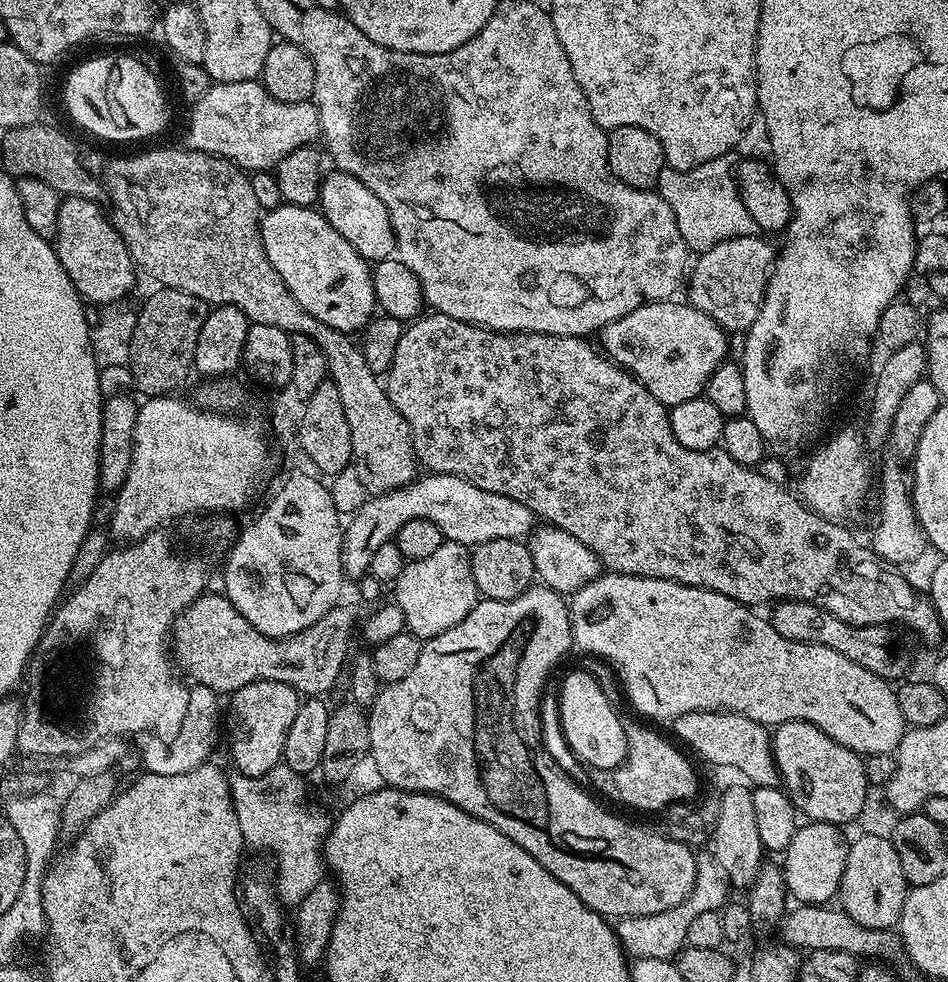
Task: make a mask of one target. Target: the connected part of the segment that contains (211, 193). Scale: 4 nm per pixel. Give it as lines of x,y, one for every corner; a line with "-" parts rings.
152,148
149,152
140,152
137,156
120,156
104,168
102,188
106,200
112,203
110,219
116,225
118,234
126,242
132,260
141,273
144,272
157,285
182,290
202,298
209,306
234,306
246,314
252,324
270,323
286,332
306,334
322,350
328,363
331,379
335,381
342,409
350,426
350,439
353,447
351,471
356,473
358,482
362,482
365,493
381,496
417,479
418,461
412,445
410,426
406,418
390,402
387,387
381,377
370,366
362,354
359,343
349,333
339,332
314,318
290,294
282,274
270,266
266,250
262,246
260,218
262,210
258,198
254,198
254,186
249,173
220,156
211,156
209,152
197,152
195,148

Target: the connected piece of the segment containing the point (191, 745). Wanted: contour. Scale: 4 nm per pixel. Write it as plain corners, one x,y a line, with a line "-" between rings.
195,683
189,687
186,713
177,728
174,739
164,740
155,733
147,733
142,739
140,762
143,769
154,774
184,774
207,763
222,732
222,708
218,704
219,695
209,687

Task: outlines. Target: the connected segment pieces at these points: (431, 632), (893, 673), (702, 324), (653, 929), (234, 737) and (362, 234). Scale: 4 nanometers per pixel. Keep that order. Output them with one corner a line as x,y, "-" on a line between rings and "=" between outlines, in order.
445,540
434,554
407,561
394,582
395,588
394,603
405,615
405,629
421,642
450,630
450,626
458,626
478,603
469,545
=
781,600
772,610
770,619
774,630
778,630
782,638
790,638
790,642
830,646
830,650
838,650
838,654
846,654
850,662
858,662
858,666
870,670
870,674
881,676
883,680
889,682
899,681
905,675
903,672
908,668
908,659
911,658
912,652
908,649
907,638
903,636
905,633
899,627
891,624
854,626
842,622
842,618
830,614
830,610
806,604
802,600
=
669,298
643,304
638,306
638,310
630,310
630,314
610,322
598,333
598,344
604,355
619,368
626,369
635,380
642,382
642,386
646,386
646,390
650,390
650,394
654,394
654,398
658,398
658,402
669,409
682,402
690,402
690,398
705,395
710,376
714,370
718,370
720,364
725,363
727,356
724,355
728,352
730,340
729,333
725,332
721,324
714,322
710,314
702,314
702,310
690,302
679,304
678,301
679,299
=
704,854
697,859
696,884
686,901
678,906
671,907
659,914
636,917
621,917
615,925
616,936
619,938
620,947
633,959
658,958
669,960
678,956
681,949
687,945
686,933
694,919
700,914
717,912
723,909
729,901
730,885
727,877
711,855
=
259,680
234,692
229,700
226,728
230,730
233,767
244,776
259,779
283,759
286,734
302,703
300,694
286,683
=
339,170
329,171
320,184
318,210
328,219
330,226
334,226
334,230
338,230
338,234
342,234
342,238
346,238
346,242
350,242
350,246
358,250
363,260
386,260
395,253
396,235
390,222
390,214
386,206
382,206
378,194
362,186
358,178

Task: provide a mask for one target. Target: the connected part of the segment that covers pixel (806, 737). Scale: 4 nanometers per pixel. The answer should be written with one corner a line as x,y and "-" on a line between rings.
801,720
779,725
771,733
771,743
783,787
801,817
817,824
835,824
837,826
851,825
858,818
863,803
870,795
870,785
859,752
850,751
846,746
834,742
834,738
822,734
822,730
818,730
818,726

